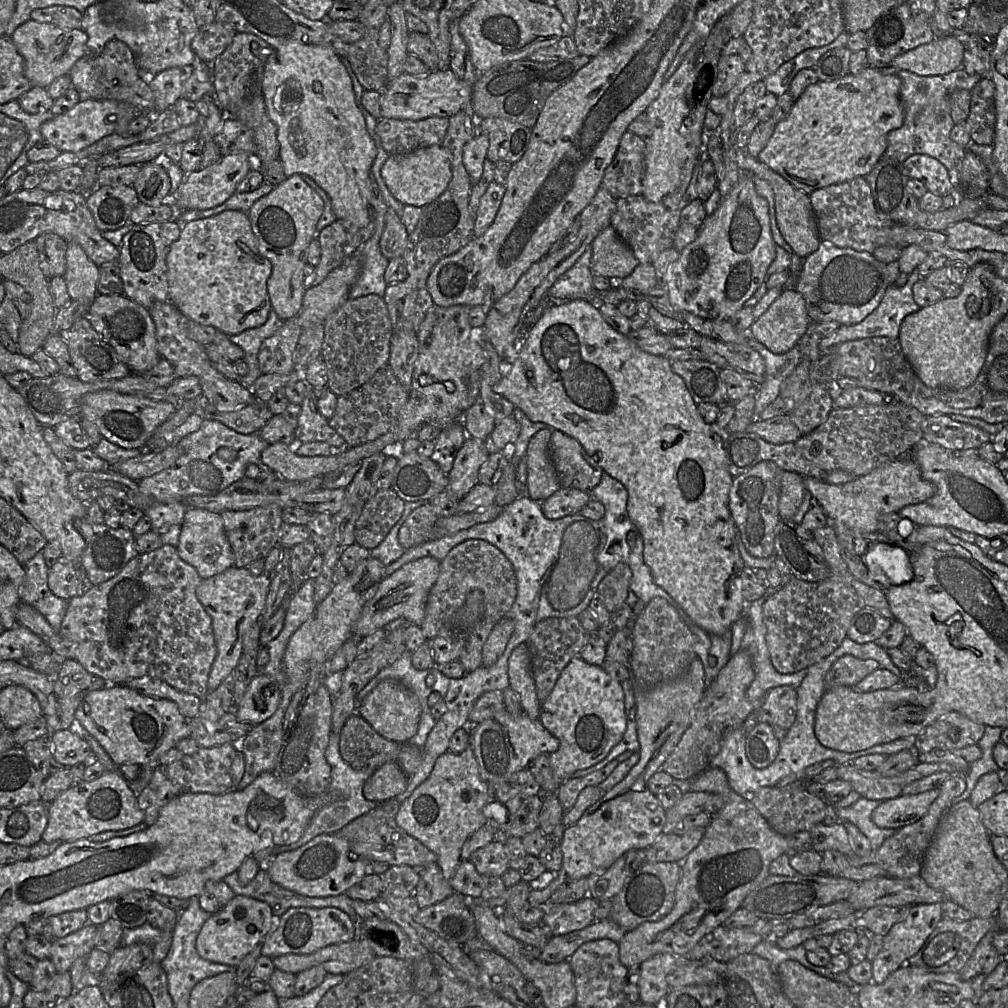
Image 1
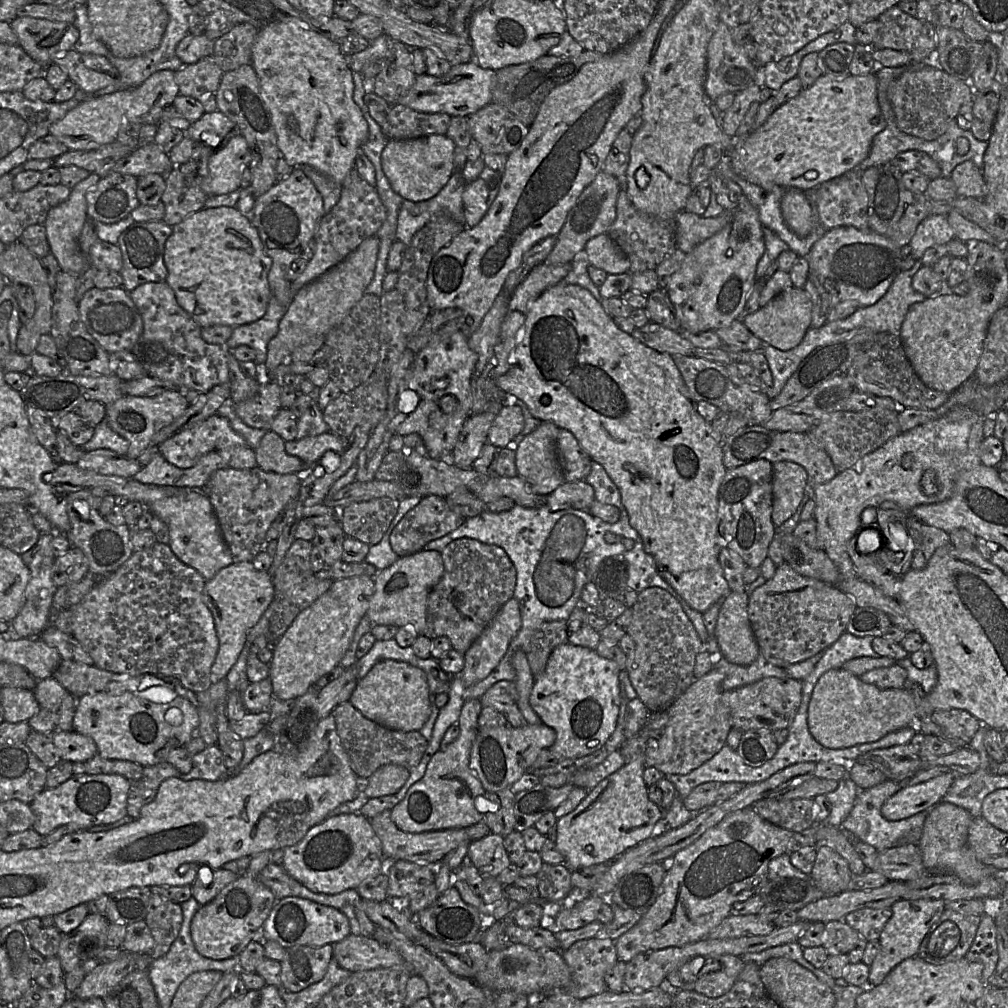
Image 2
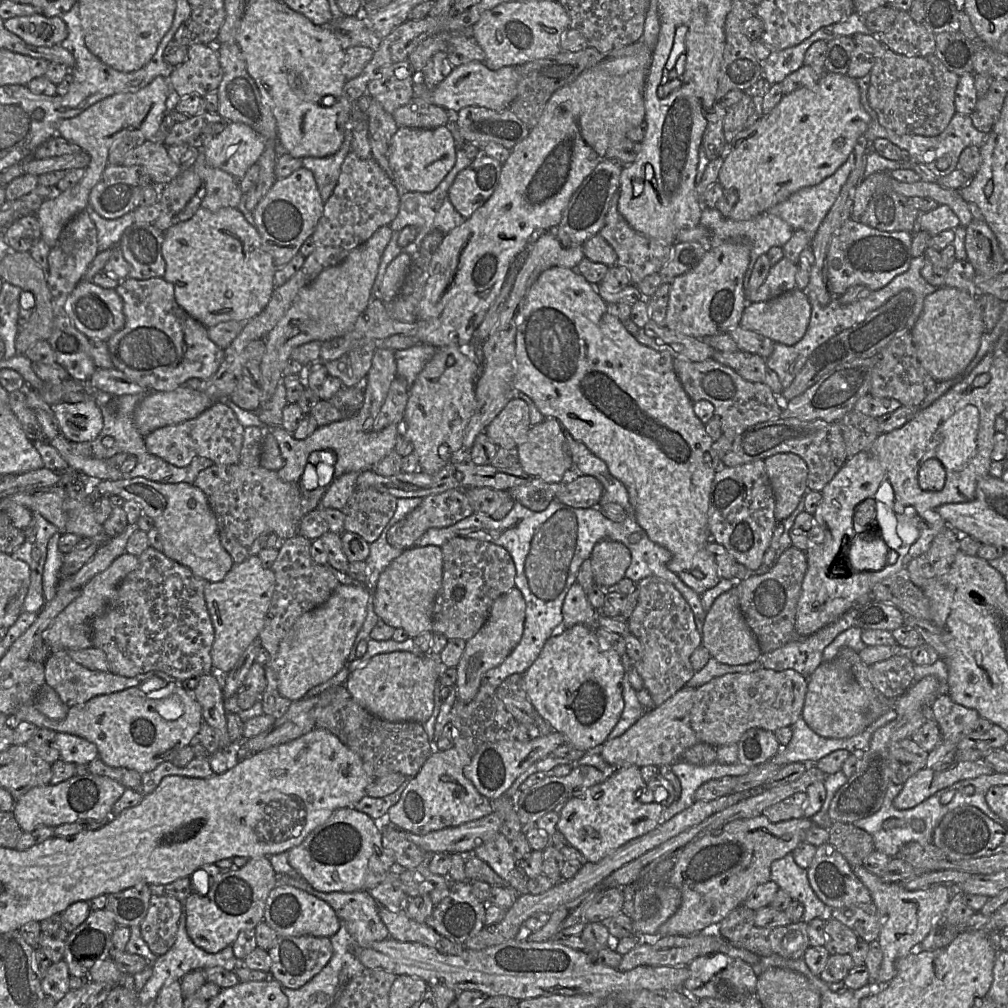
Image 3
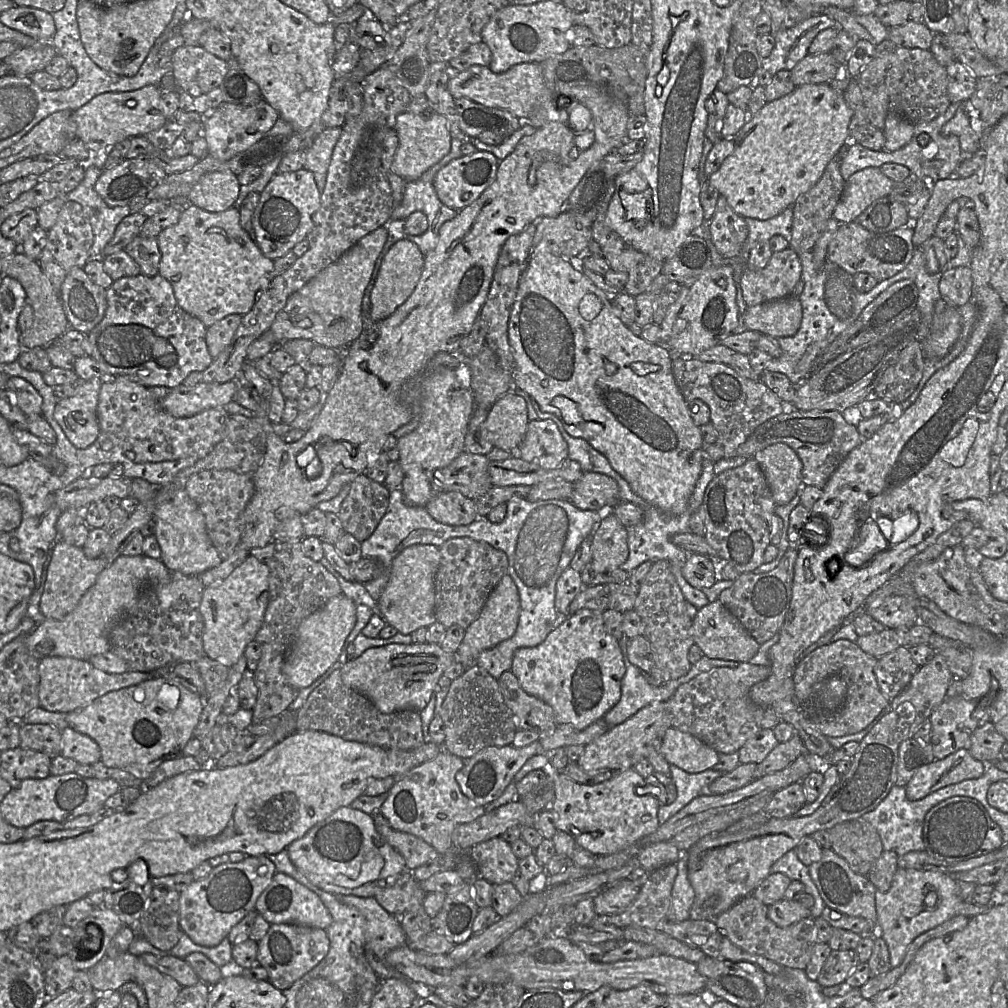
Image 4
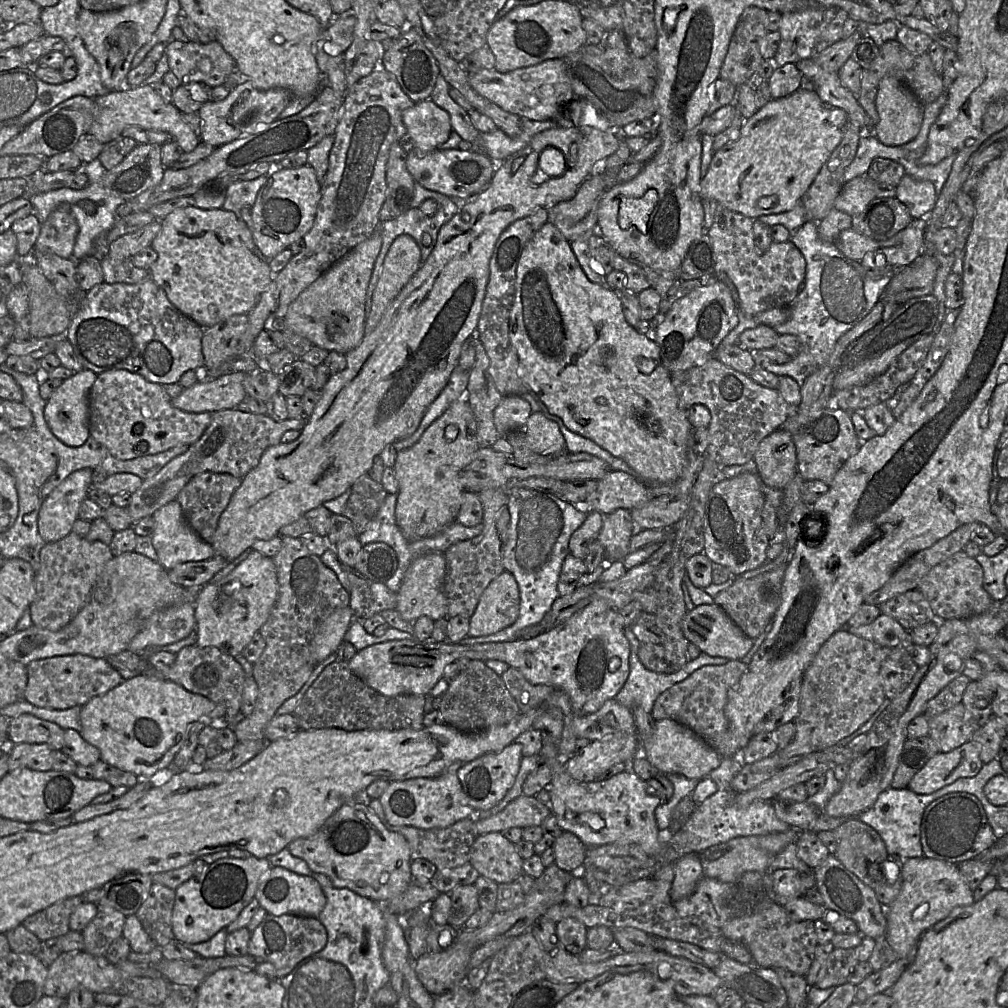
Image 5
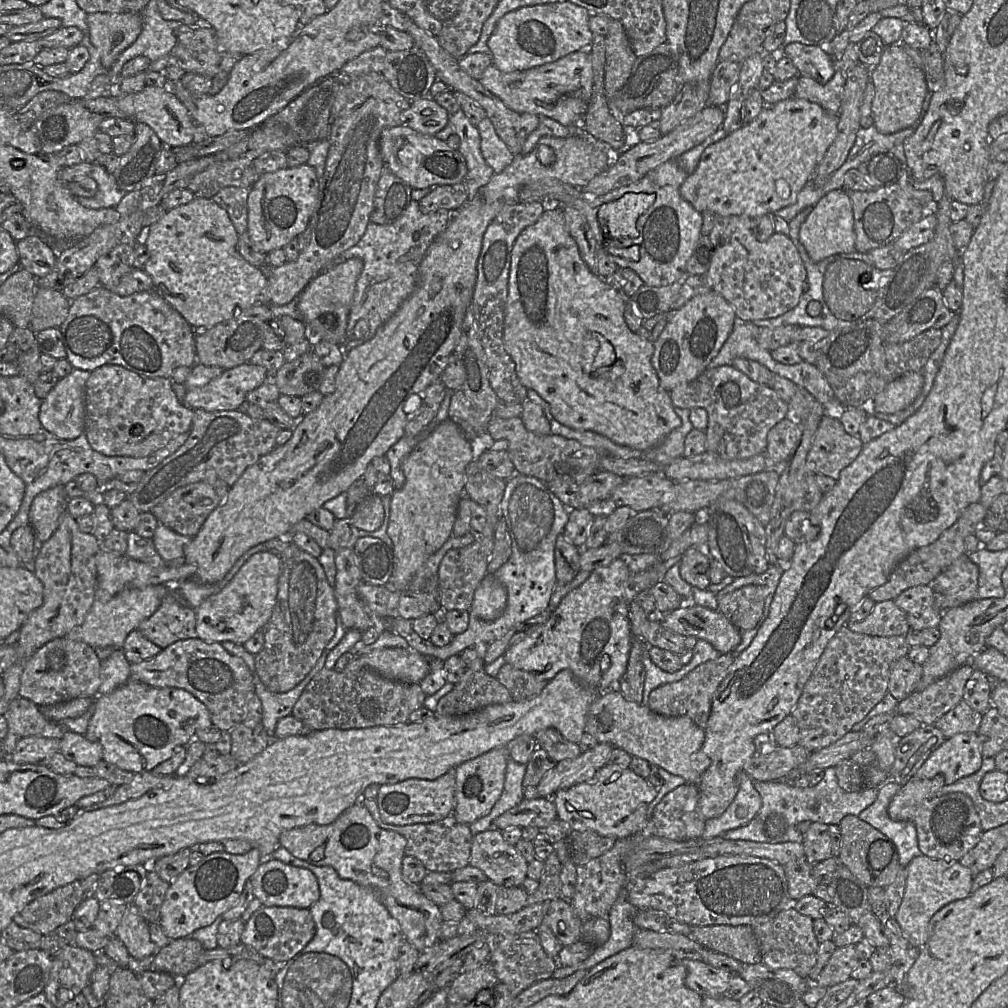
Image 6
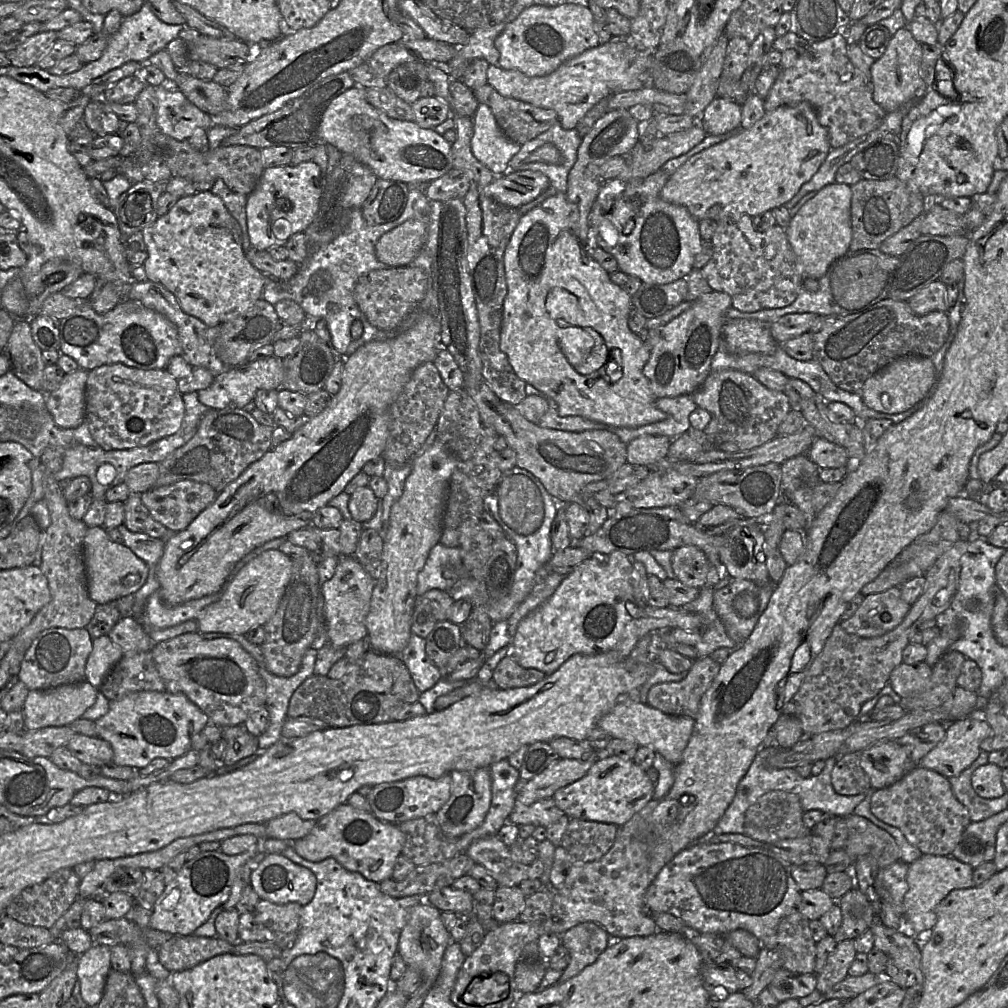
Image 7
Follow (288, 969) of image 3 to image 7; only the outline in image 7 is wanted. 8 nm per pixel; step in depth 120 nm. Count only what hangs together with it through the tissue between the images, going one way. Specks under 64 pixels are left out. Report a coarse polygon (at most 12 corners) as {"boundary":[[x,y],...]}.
{"boundary":[[260,899],[239,916],[239,942],[298,936],[302,907]]}

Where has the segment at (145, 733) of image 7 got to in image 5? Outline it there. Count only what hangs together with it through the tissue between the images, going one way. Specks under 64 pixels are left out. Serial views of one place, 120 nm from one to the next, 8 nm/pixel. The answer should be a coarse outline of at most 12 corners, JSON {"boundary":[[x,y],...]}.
{"boundary":[[139,673],[82,706],[79,734],[140,779],[223,703]]}

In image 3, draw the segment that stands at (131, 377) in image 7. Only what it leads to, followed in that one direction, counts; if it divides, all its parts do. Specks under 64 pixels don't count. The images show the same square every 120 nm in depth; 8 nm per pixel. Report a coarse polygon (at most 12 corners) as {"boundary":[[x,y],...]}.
{"boundary":[[215,402],[143,439],[176,467],[240,463],[244,427]]}

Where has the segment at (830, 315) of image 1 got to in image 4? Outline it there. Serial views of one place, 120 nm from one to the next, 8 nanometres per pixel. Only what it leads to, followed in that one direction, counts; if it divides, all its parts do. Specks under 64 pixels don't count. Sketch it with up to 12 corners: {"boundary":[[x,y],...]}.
{"boundary":[[840,224],[827,260],[853,276],[879,282],[909,264],[908,225],[875,233]]}

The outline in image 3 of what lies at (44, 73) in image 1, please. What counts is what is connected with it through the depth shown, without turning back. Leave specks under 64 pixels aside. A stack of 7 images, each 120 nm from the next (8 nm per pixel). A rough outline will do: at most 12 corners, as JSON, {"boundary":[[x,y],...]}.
{"boundary":[[41,12],[4,26],[33,46],[60,45],[68,35],[60,16]]}

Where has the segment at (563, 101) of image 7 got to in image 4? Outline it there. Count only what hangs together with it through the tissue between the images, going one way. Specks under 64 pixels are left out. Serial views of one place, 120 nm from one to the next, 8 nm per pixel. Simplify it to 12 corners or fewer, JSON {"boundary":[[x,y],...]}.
{"boundary":[[540,63],[500,74],[473,65],[447,86],[454,99],[569,124]]}

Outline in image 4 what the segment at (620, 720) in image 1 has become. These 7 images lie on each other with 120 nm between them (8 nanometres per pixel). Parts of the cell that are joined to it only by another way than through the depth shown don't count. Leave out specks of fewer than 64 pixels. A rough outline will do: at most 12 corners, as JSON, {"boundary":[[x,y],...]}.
{"boundary":[[602,612],[569,615],[511,671],[584,729],[619,701],[626,667]]}

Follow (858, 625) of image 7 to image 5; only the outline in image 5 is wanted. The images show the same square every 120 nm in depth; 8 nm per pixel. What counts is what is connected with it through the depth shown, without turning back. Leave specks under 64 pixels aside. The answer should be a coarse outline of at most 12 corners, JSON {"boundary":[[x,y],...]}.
{"boundary":[[880,614],[870,624],[847,626],[851,634],[890,648],[906,631]]}

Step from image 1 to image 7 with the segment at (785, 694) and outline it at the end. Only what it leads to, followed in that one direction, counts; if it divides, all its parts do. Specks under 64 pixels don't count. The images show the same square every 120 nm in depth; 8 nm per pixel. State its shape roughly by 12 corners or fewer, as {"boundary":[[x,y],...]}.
{"boundary":[[696,659],[681,681],[654,685],[647,704],[696,718],[721,664]]}

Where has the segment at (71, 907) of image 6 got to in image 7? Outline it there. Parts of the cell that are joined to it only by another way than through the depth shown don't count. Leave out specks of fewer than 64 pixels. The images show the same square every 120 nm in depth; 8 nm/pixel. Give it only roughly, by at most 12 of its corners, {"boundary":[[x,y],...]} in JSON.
{"boundary":[[60,869],[25,888],[4,914],[50,930],[79,896],[80,879]]}

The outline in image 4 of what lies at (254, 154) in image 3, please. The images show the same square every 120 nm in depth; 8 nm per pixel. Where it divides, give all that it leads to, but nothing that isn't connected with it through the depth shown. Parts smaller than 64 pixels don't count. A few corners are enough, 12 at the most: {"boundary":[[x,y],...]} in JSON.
{"boundary":[[264,99],[223,102],[203,121],[208,152],[229,160],[249,149],[279,113]]}

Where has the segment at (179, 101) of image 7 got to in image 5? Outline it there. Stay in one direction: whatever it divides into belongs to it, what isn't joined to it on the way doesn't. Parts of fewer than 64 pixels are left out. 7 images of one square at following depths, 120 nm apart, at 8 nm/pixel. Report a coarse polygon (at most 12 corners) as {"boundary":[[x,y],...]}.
{"boundary":[[151,85],[95,100],[89,134],[104,145],[131,126],[167,132],[184,152],[201,139]]}

